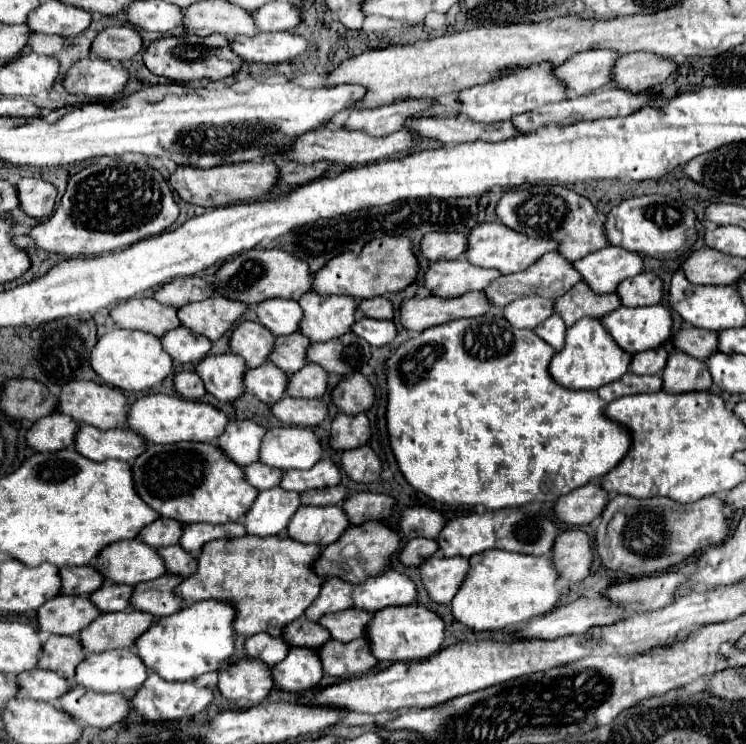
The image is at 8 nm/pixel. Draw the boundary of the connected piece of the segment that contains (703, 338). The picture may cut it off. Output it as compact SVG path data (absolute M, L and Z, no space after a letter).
M682 325L672 339L672 345L674 349L686 355L692 355L696 359L706 359L708 355L716 353L716 331Z

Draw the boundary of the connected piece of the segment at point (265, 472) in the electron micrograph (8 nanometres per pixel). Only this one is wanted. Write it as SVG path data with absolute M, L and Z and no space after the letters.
M250 463L244 467L244 479L248 479L248 483L252 483L252 487L256 487L258 491L262 489L272 489L280 483L282 471L268 467L264 463Z

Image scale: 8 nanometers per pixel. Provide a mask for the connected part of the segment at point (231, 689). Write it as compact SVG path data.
M240 659L218 671L218 691L228 701L246 699L258 705L272 685L268 667L256 659Z

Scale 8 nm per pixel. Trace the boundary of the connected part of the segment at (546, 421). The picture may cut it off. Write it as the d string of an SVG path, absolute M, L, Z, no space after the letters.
M486 313L480 317L472 317L472 319L456 319L444 325L436 325L404 341L384 363L386 365L386 387L388 387L386 429L388 429L390 449L396 457L398 469L404 475L404 479L416 491L444 505L466 505L466 507L484 505L486 509L506 509L506 507L520 507L532 501L554 501L556 497L566 495L572 489L578 489L586 485L588 481L598 479L606 475L610 469L614 469L616 463L628 451L628 445L630 445L628 431L624 431L622 425L610 421L604 415L604 401L598 399L596 391L568 391L552 383L552 377L548 375L548 363L552 355L554 355L552 347L540 341L534 335L534 331L516 329L504 317L494 315L494 313Z

